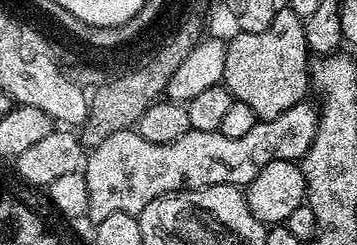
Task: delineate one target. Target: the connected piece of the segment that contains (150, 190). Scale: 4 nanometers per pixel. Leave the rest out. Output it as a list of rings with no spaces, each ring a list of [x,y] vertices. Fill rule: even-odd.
[[[307,102],[295,104],[277,118],[259,120],[253,126],[253,130],[248,130],[242,138],[225,138],[225,134],[218,131],[197,132],[192,130],[181,134],[181,138],[177,138],[173,142],[158,144],[141,138],[138,131],[135,130],[109,134],[109,138],[102,140],[98,148],[90,149],[85,160],[87,189],[91,191],[90,219],[93,218],[92,221],[98,222],[109,218],[109,214],[118,212],[138,214],[149,202],[153,202],[153,198],[166,196],[168,192],[208,188],[218,184],[246,186],[257,178],[257,174],[262,168],[269,166],[269,162],[302,161],[313,142],[319,121],[318,111],[312,105],[310,108],[309,104]]]

